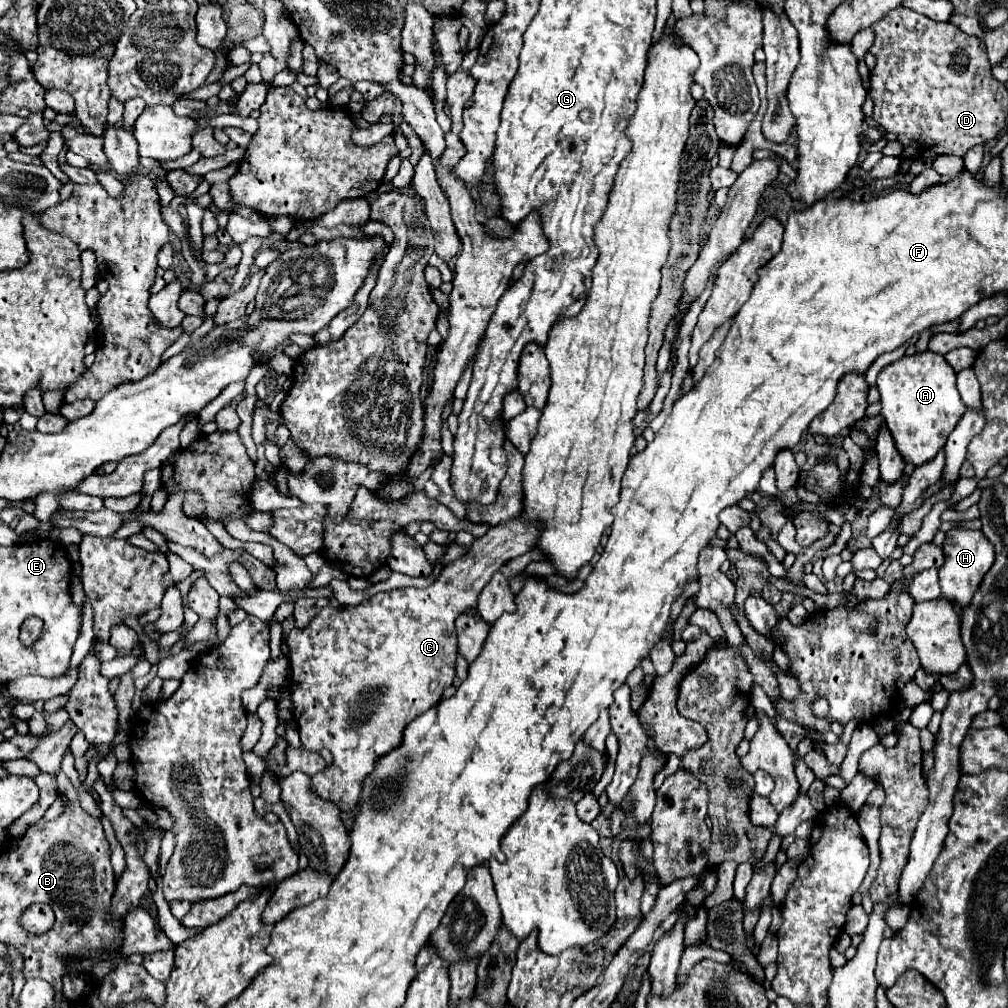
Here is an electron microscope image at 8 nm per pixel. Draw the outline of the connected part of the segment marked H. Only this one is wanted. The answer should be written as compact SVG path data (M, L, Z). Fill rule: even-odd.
M951 529L945 533L945 543L941 547L945 551L945 563L939 569L939 583L941 583L941 593L949 599L955 599L959 607L967 607L973 593L977 591L981 579L989 571L995 559L993 545L989 539L985 539L981 529Z

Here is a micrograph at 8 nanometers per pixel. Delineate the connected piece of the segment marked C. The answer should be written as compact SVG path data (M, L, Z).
M517 517L517 519L511 519L507 523L503 523L501 527L491 527L483 537L475 539L473 547L457 561L451 561L443 567L443 571L439 573L439 579L429 585L427 589L415 589L415 587L405 587L405 589L393 589L393 591L387 591L387 593L377 593L369 599L365 599L363 603L359 605L349 605L349 607L331 607L327 605L325 609L321 609L313 619L311 623L305 627L305 629L293 629L289 635L287 635L287 645L289 645L289 663L291 663L291 679L289 679L289 693L291 693L291 701L293 701L293 719L295 719L295 725L297 725L297 731L299 731L299 737L301 737L301 745L309 751L321 751L323 747L331 751L333 755L333 761L331 765L327 765L323 771L319 771L317 775L311 777L311 791L325 799L325 801L331 801L335 803L343 813L349 813L357 807L359 803L359 797L361 797L361 787L363 787L363 779L373 771L373 763L375 759L379 759L381 755L393 751L393 747L399 747L401 745L401 735L403 735L403 729L419 715L423 715L427 709L431 709L435 703L441 701L443 697L443 691L453 683L455 679L455 657L457 657L457 631L455 631L455 619L457 615L461 615L465 609L471 609L475 607L477 603L477 597L481 593L481 589L485 587L485 583L489 581L489 577L501 569L501 565L505 565L509 559L513 557L519 557L527 551L533 549L533 545L537 543L537 527L529 521L525 521L523 517Z

